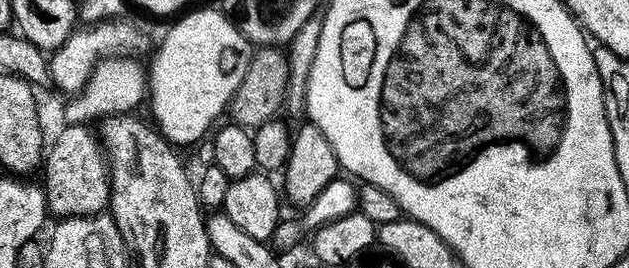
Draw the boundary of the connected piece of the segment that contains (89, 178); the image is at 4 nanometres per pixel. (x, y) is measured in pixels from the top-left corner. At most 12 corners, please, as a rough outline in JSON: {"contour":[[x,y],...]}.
{"contour":[[68,125],[45,151],[41,186],[60,220],[108,210],[96,132]]}

